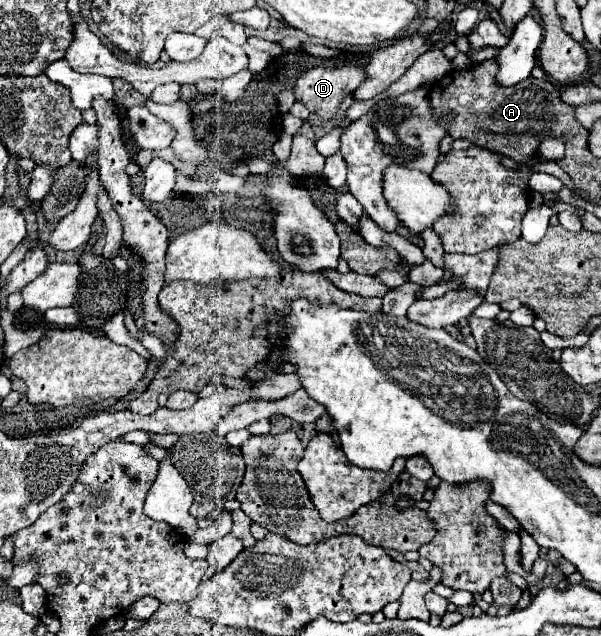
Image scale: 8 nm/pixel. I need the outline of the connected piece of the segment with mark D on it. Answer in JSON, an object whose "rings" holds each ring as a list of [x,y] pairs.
{"rings":[[[316,66],[298,78],[294,92],[296,100],[302,102],[310,112],[320,118],[334,120],[346,96],[352,96],[354,90],[368,78],[366,68],[360,66]]]}

